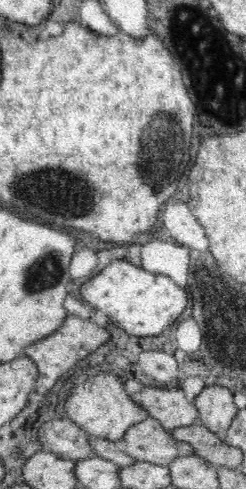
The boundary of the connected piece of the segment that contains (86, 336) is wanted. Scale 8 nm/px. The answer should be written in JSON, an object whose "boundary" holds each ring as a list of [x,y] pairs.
{"boundary":[[[72,314],[66,316],[62,326],[54,334],[26,346],[23,351],[23,355],[30,357],[38,367],[38,378],[36,378],[34,391],[42,395],[49,390],[54,390],[58,383],[71,373],[72,366],[92,354],[94,350],[98,350],[108,340],[110,340],[110,333],[106,331],[101,319],[82,320]]]}

